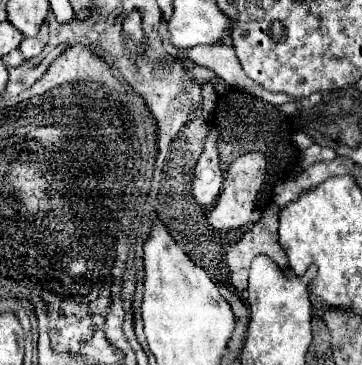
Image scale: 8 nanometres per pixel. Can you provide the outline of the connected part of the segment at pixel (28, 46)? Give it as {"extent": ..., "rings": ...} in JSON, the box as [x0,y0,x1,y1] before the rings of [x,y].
{"extent":[18,22,48,58],"rings":[[[48,22],[40,28],[40,32],[34,38],[22,38],[18,50],[22,48],[24,58],[32,58],[32,56],[38,56],[44,50],[46,42],[48,42]]]}

